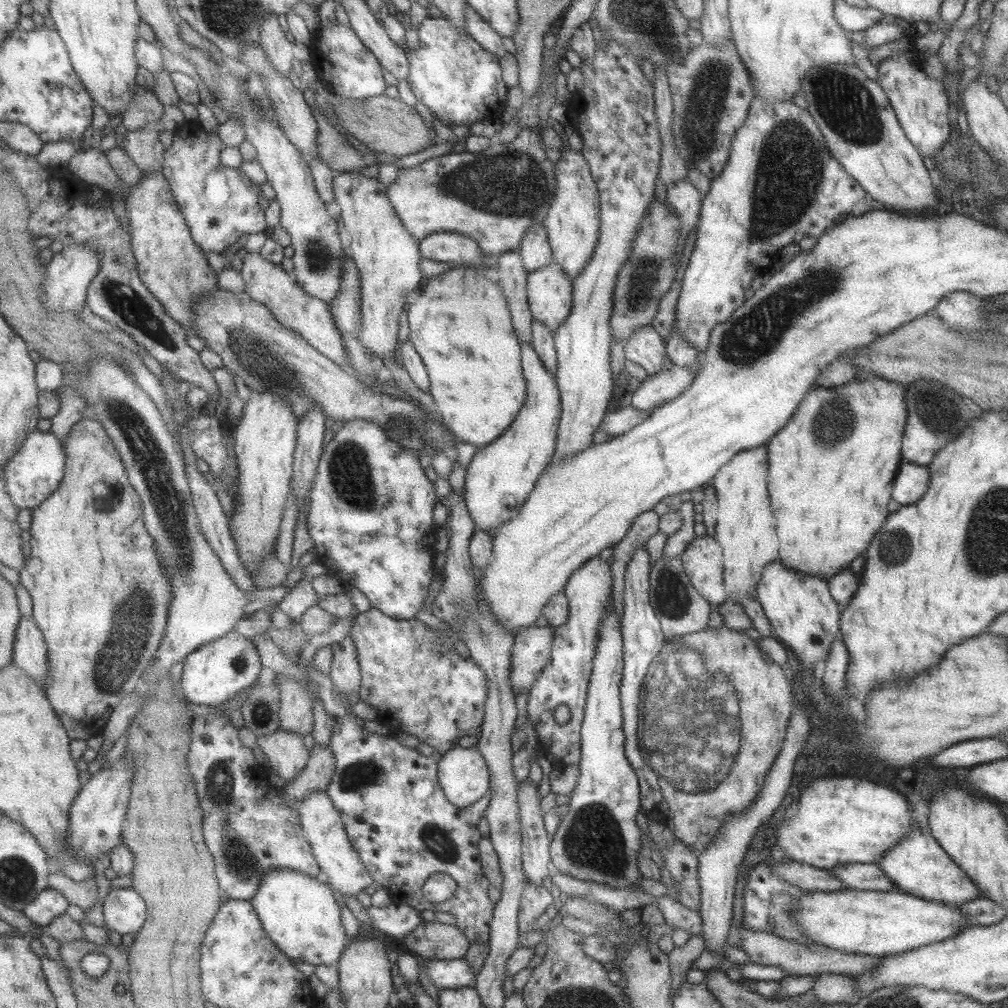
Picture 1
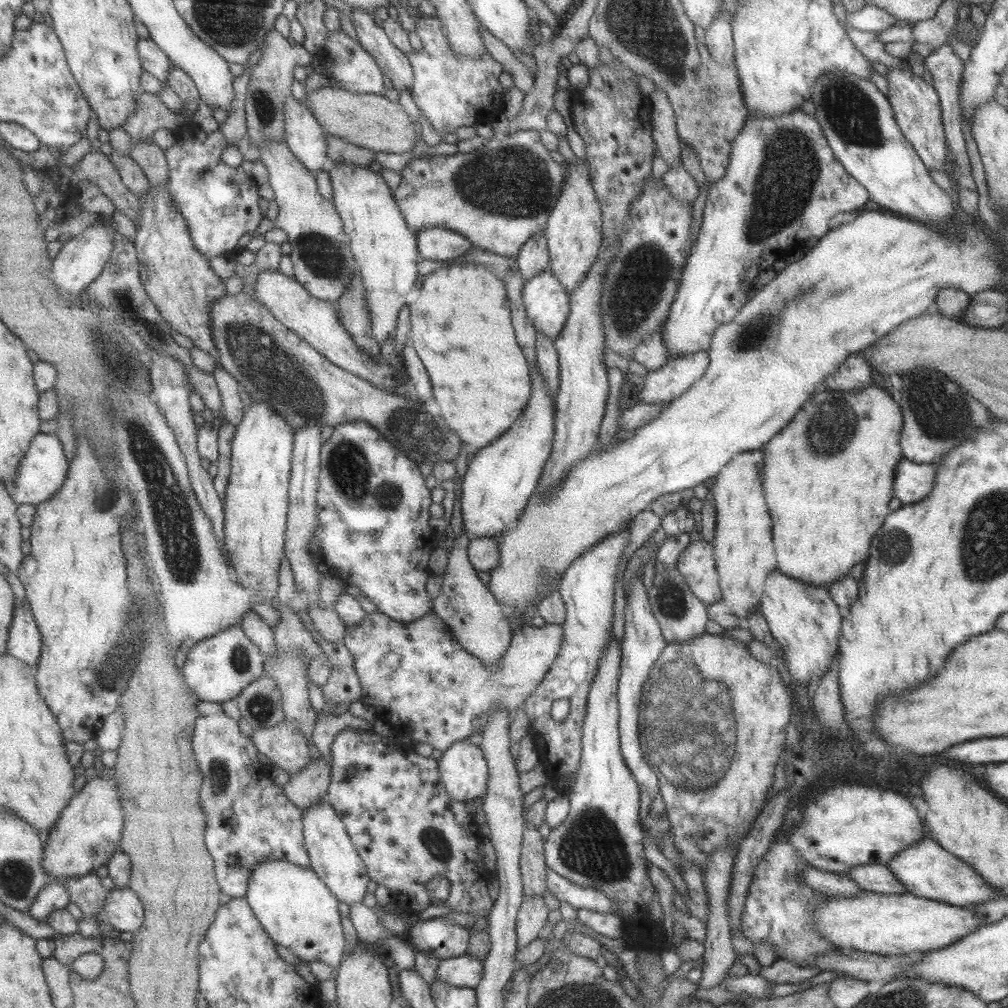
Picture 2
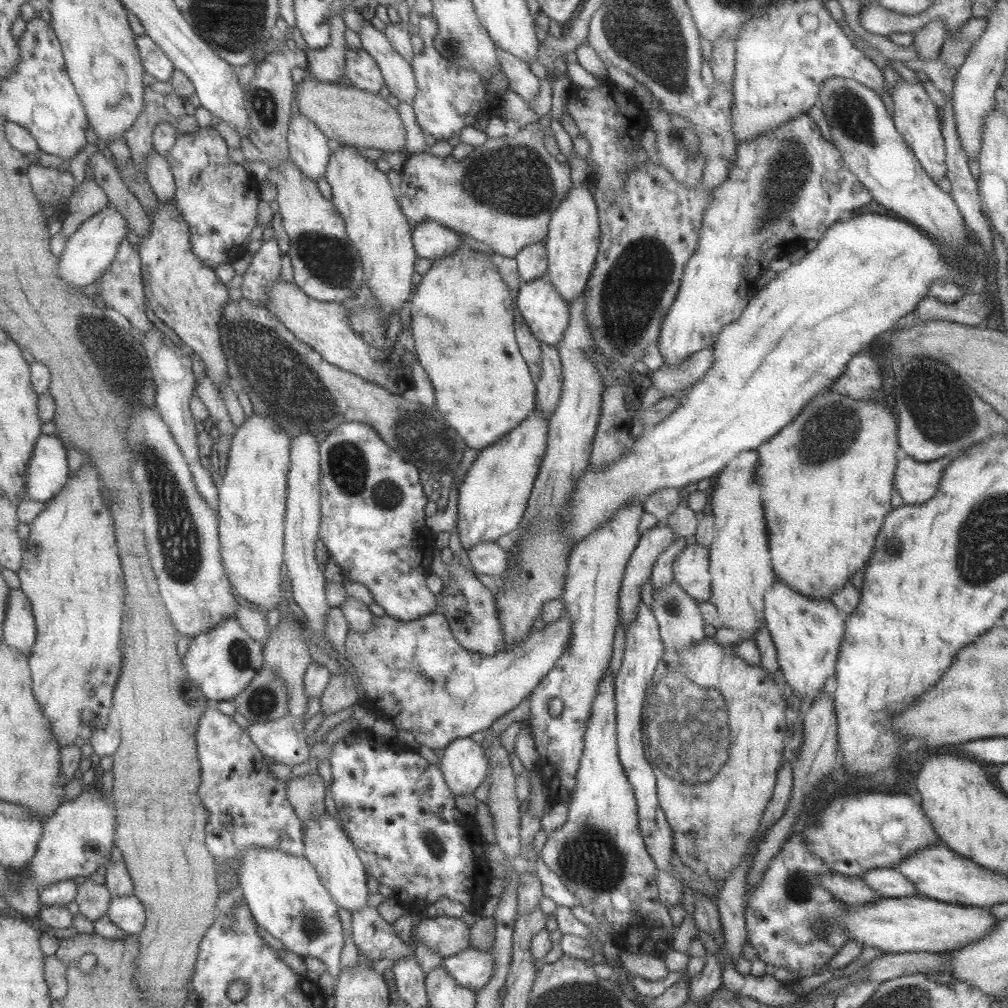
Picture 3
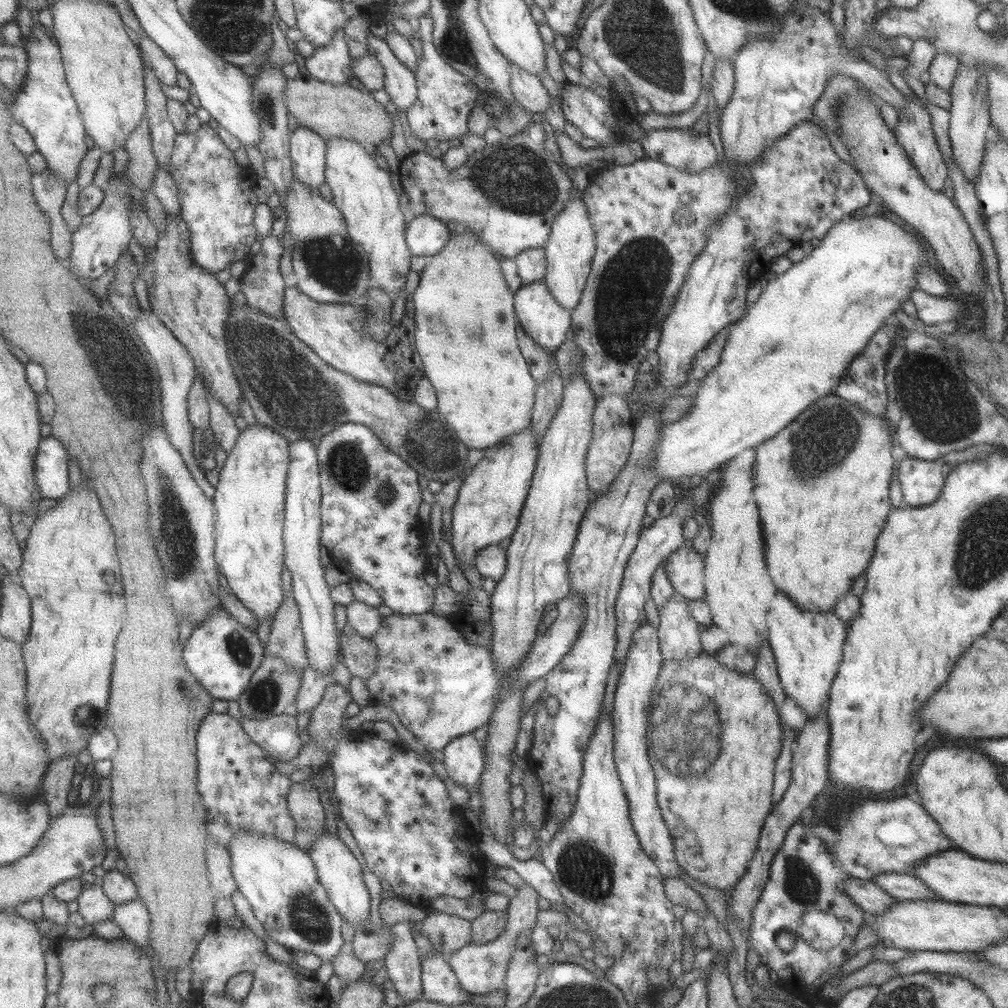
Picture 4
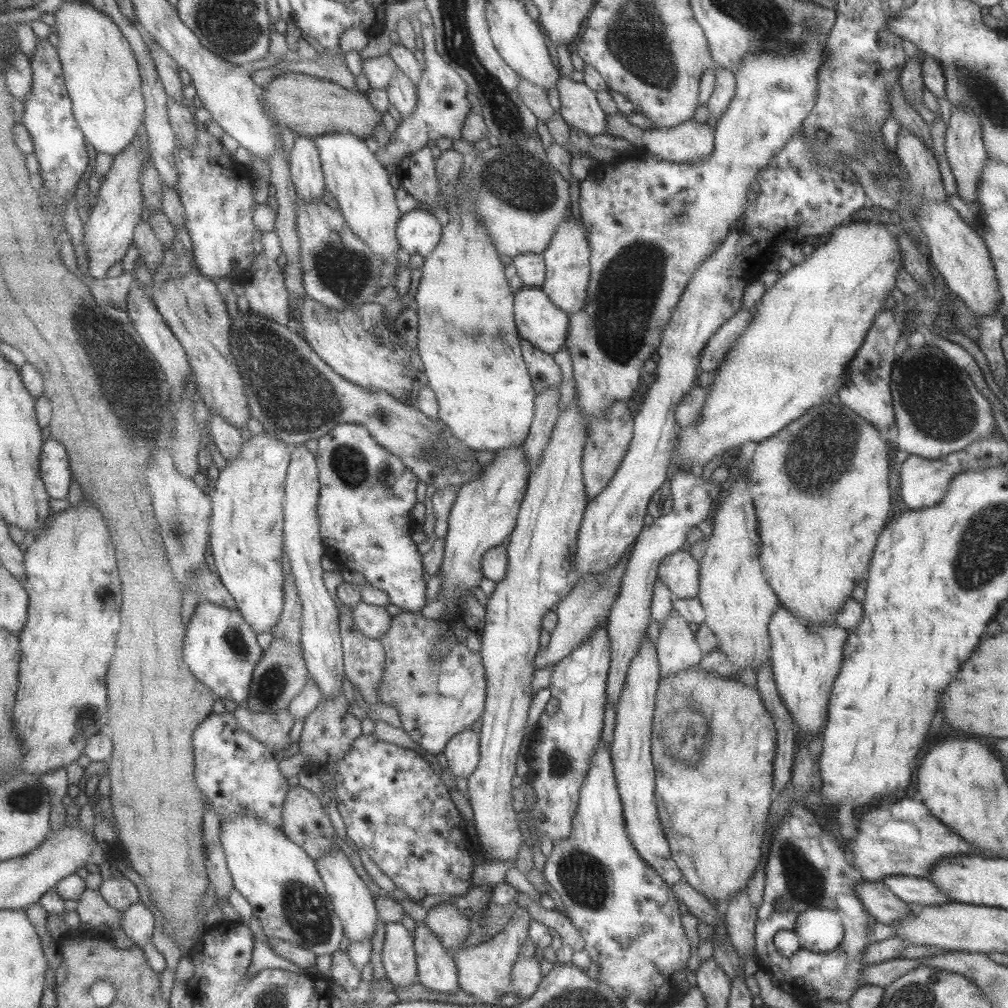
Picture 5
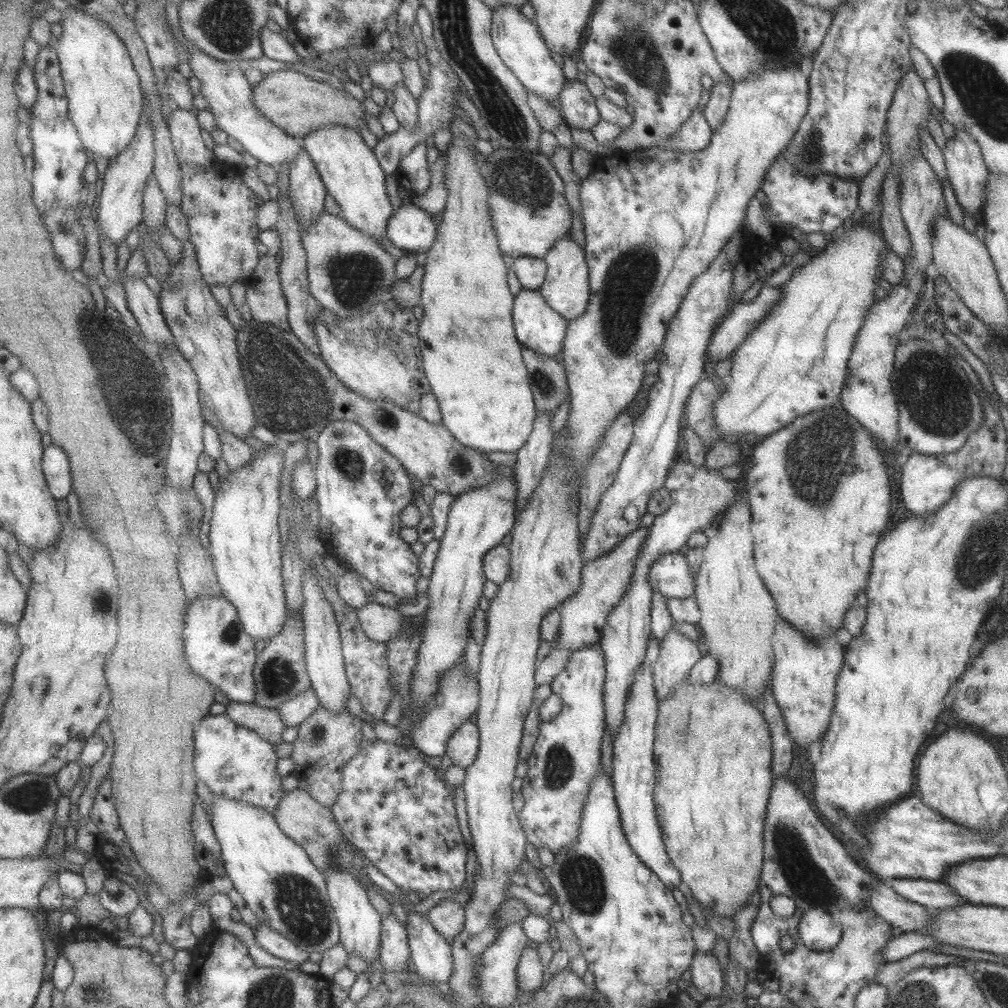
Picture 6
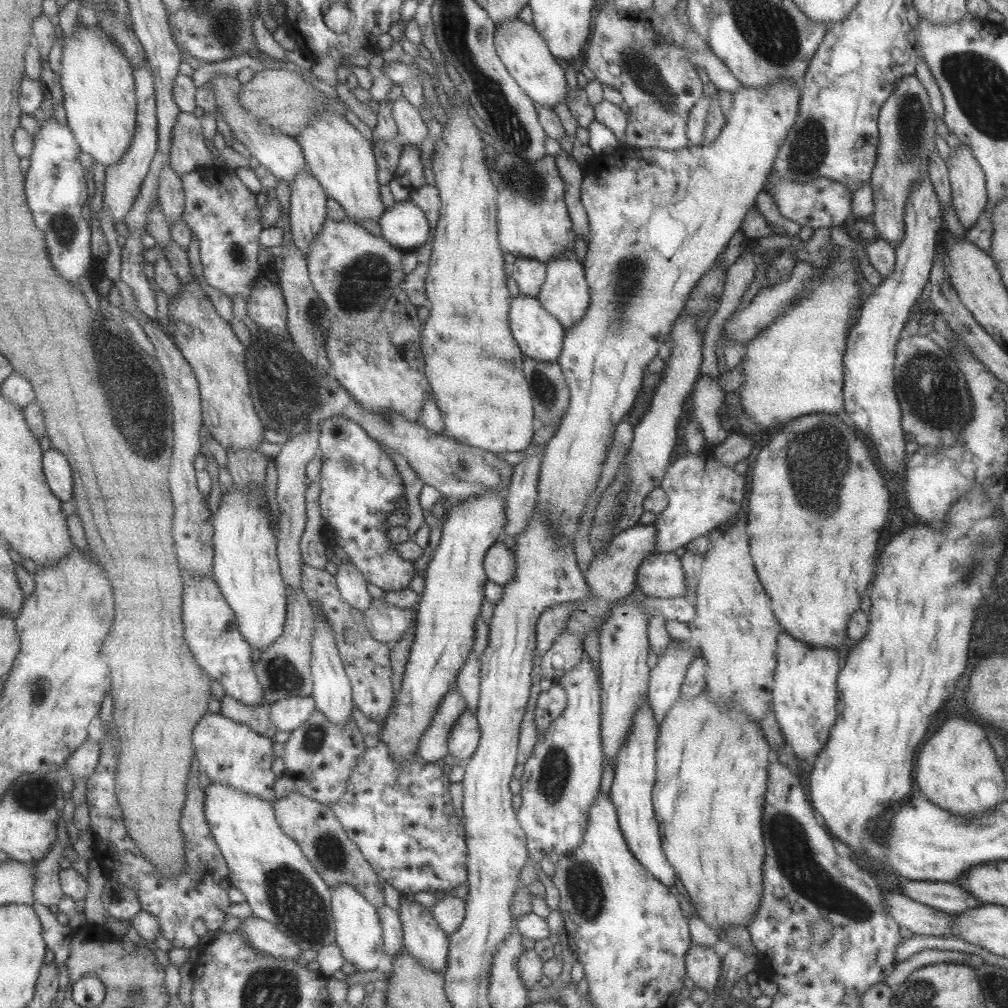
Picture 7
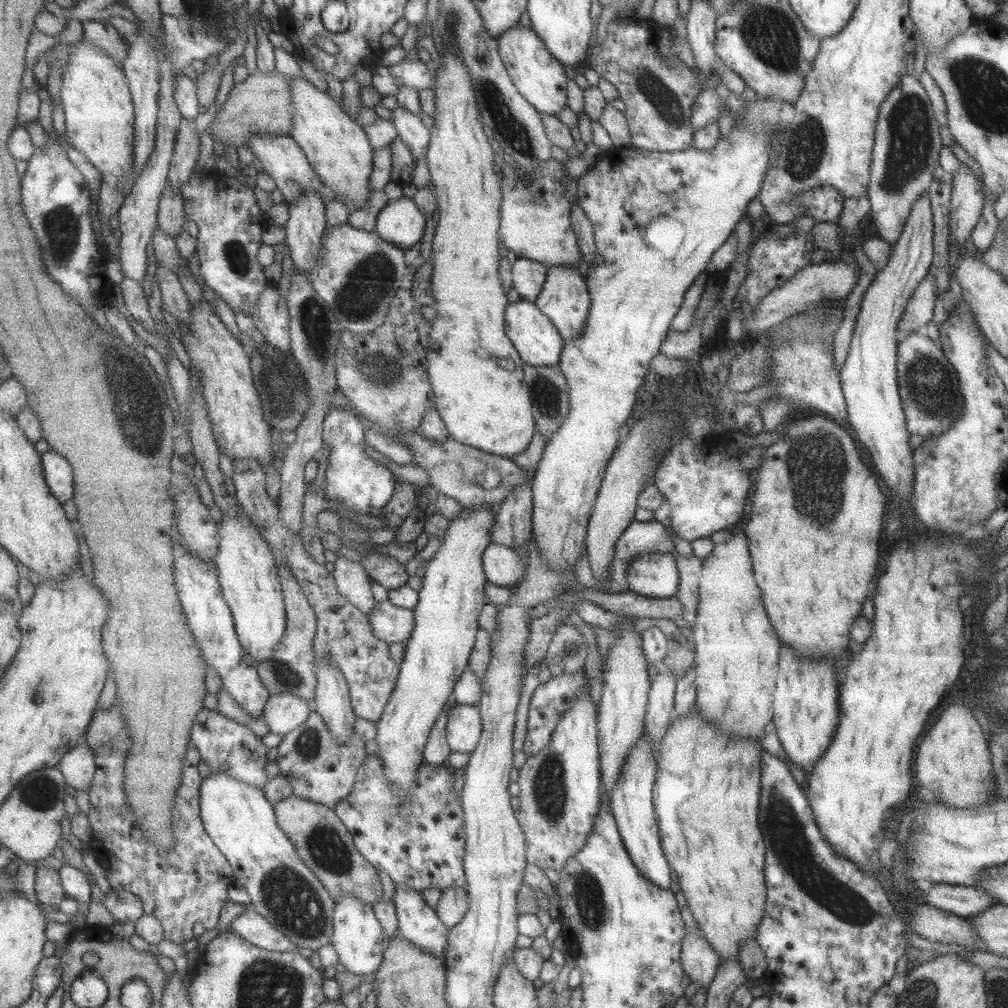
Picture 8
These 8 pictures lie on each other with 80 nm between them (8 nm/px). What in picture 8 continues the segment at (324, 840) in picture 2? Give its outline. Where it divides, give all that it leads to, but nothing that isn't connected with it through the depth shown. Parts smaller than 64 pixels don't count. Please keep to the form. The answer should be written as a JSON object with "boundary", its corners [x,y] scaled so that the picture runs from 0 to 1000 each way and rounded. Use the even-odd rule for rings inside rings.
{"boundary":[[[339,889],[333,896],[331,907],[331,930],[329,938],[336,945],[337,956],[344,963],[355,966],[370,966],[377,961],[384,940],[384,931],[381,920],[368,897],[360,895],[353,889]]]}

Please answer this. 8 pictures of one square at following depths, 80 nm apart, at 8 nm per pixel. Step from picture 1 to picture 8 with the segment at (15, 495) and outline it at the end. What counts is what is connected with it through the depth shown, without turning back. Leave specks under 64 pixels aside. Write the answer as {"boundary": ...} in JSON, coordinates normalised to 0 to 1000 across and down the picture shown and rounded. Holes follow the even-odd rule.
{"boundary":[[[52,445],[43,450],[42,455],[45,472],[53,490],[63,499],[73,496],[75,492],[75,470],[71,460]]]}

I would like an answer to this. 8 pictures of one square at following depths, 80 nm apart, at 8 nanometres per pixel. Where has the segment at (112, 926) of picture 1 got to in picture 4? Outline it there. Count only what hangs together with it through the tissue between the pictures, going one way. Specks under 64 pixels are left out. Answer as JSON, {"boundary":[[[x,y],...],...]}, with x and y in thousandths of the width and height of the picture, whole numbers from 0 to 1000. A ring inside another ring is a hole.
{"boundary":[[[135,891],[130,895],[115,898],[113,915],[122,923],[125,932],[137,937],[144,945],[151,946],[150,906],[144,894]]]}

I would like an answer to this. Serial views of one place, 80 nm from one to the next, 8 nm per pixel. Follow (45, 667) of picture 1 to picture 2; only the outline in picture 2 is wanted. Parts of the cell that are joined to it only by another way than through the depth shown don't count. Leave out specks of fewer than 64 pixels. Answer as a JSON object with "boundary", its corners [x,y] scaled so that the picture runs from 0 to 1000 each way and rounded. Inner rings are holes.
{"boundary":[[[16,595],[16,608],[10,621],[8,647],[17,653],[28,657],[33,663],[41,653],[43,630],[36,611],[32,606],[31,598]]]}

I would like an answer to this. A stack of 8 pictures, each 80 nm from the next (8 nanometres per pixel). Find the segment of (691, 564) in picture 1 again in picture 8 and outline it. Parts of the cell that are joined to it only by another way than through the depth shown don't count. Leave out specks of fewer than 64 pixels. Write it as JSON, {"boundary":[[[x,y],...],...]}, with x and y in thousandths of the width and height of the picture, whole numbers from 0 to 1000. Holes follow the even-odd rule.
{"boundary":[[[632,549],[620,564],[622,585],[642,592],[669,592],[673,565],[666,549]]]}

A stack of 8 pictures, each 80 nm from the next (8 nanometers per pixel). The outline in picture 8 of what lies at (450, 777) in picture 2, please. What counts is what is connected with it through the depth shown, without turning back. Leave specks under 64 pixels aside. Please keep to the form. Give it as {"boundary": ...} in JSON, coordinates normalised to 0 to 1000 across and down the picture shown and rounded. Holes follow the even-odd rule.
{"boundary":[[[450,696],[442,704],[443,718],[441,728],[448,746],[466,747],[473,738],[478,718],[475,703],[472,700]]]}

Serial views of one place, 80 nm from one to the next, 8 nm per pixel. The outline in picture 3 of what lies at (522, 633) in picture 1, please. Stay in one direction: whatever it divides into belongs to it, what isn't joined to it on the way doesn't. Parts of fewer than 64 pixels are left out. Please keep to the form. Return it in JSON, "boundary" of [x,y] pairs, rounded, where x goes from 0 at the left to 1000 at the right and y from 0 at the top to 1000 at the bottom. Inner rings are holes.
{"boundary":[[[559,601],[559,605],[553,615],[542,618],[537,625],[533,625],[528,622],[525,629],[518,635],[518,637],[514,637],[512,641],[502,643],[501,646],[497,645],[487,651],[477,649],[476,647],[467,647],[464,643],[457,641],[456,638],[453,637],[451,630],[448,628],[448,624],[444,620],[443,614],[436,607],[423,609],[421,612],[416,612],[407,616],[401,616],[382,609],[380,611],[373,612],[372,621],[370,622],[370,625],[367,625],[366,627],[354,627],[352,625],[347,625],[343,637],[343,644],[345,652],[353,661],[353,667],[356,671],[358,684],[362,687],[362,691],[366,692],[366,694],[368,694],[368,698],[371,700],[372,710],[374,712],[380,711],[382,713],[386,713],[390,716],[390,718],[393,718],[394,722],[407,726],[411,730],[411,734],[416,739],[424,740],[424,742],[427,743],[440,743],[443,739],[447,738],[449,734],[465,731],[469,728],[469,726],[475,726],[485,722],[486,718],[492,712],[501,709],[505,703],[513,700],[513,698],[517,696],[517,693],[523,691],[523,688],[531,683],[531,680],[535,679],[537,672],[540,672],[545,665],[549,663],[551,656],[557,651],[557,649],[559,649],[564,632],[565,613],[561,605],[561,601]]]}

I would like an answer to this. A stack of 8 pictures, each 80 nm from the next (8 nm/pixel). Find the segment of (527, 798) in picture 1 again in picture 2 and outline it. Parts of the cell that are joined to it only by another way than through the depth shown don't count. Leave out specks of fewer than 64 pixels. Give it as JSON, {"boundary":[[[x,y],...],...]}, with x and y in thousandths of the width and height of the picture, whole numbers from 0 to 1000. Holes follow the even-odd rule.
{"boundary":[[[521,815],[521,819],[519,821],[518,826],[518,837],[516,840],[516,853],[515,853],[515,862],[516,868],[518,871],[518,888],[521,889],[538,889],[542,885],[541,879],[541,848],[539,848],[539,837],[540,832],[535,828],[535,821],[531,822],[529,820],[522,820],[523,815]]]}

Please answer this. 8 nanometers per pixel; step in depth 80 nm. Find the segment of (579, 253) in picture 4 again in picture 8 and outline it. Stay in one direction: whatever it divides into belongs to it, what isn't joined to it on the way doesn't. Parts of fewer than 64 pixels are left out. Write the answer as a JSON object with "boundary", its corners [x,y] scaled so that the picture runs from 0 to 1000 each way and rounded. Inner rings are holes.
{"boundary":[[[548,264],[542,269],[541,280],[529,303],[549,320],[549,324],[561,341],[563,338],[570,338],[580,324],[580,316],[582,316],[585,304],[583,294],[581,280],[576,276],[570,264]]]}

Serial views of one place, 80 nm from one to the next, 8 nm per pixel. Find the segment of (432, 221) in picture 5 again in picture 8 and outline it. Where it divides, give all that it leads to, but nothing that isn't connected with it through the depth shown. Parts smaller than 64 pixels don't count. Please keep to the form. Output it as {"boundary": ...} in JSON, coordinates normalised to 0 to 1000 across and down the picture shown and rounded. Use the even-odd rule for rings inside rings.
{"boundary":[[[399,194],[386,199],[375,211],[372,229],[384,240],[406,246],[419,234],[423,214],[408,196]]]}

